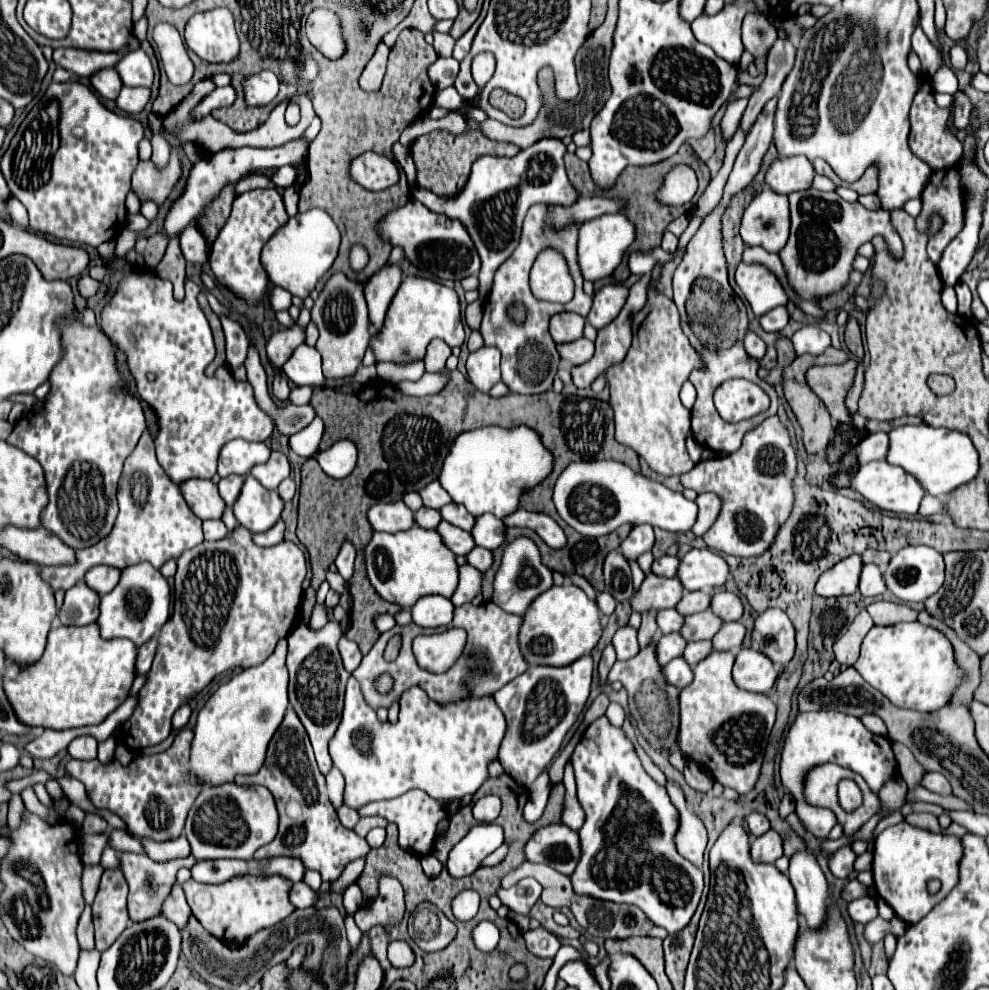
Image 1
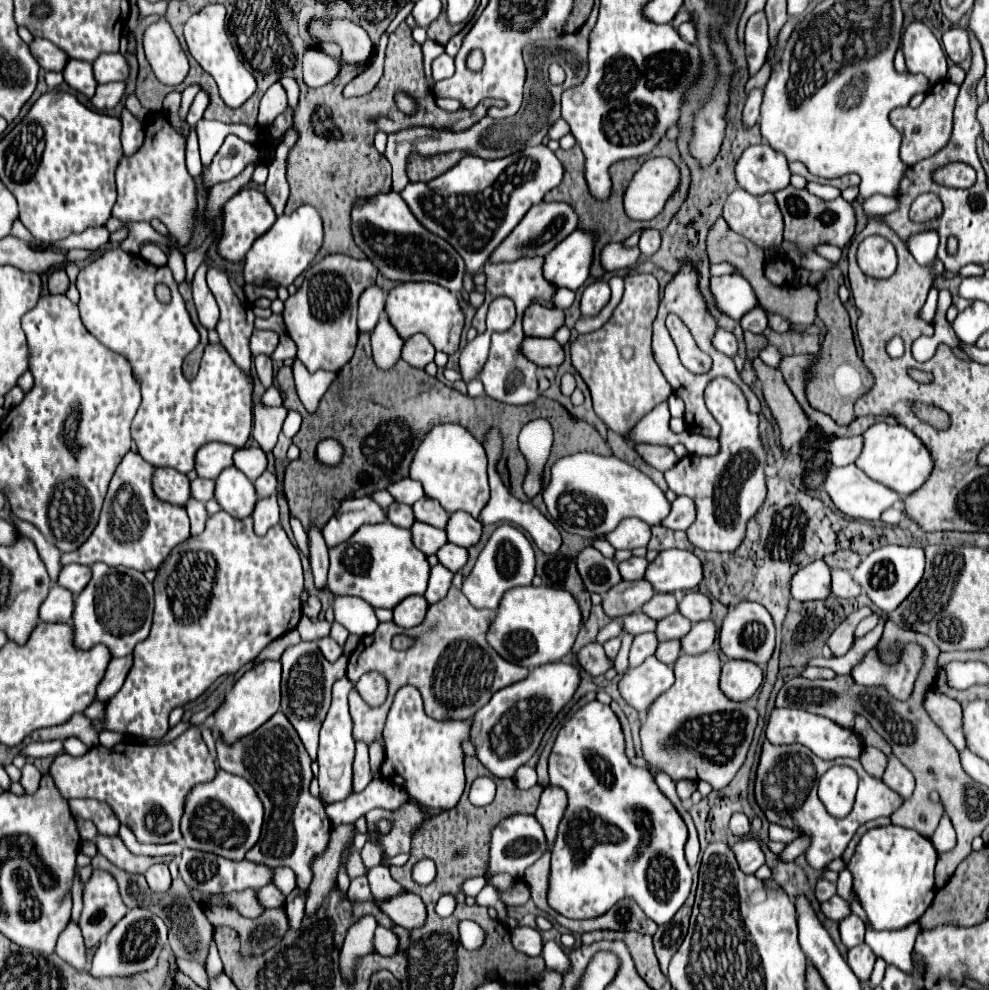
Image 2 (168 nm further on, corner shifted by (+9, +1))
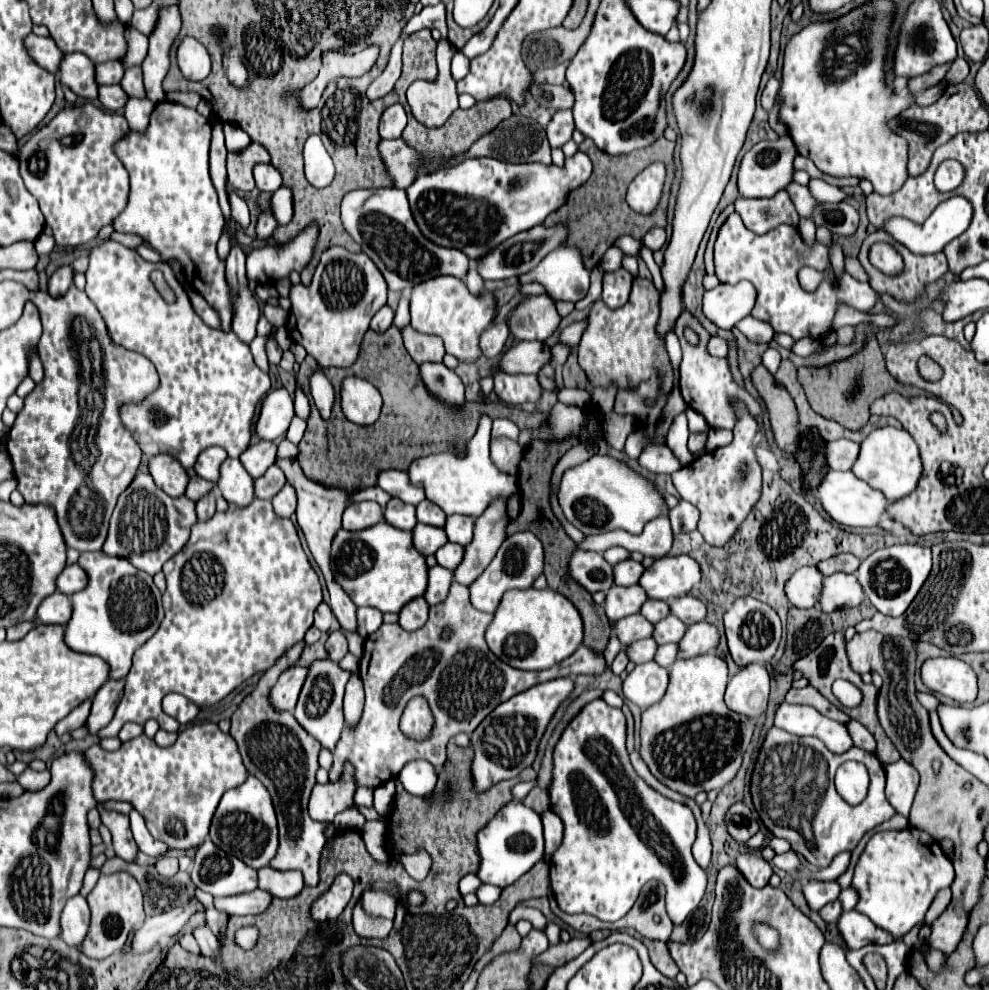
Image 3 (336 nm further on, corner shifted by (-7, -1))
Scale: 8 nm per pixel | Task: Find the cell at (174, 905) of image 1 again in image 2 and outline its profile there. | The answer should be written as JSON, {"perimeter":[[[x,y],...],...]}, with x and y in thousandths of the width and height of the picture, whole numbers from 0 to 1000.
{"perimeter":[[[166,873],[154,875],[154,877],[148,881],[148,891],[150,891],[152,899],[158,901],[158,903],[170,901],[170,897],[174,895],[174,887],[172,887],[170,875],[166,875]]]}

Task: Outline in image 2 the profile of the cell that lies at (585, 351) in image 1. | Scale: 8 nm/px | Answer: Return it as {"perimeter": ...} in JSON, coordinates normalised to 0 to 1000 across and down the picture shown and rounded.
{"perimeter":[[[532,341],[528,347],[528,356],[544,370],[556,372],[564,372],[572,362],[570,349],[564,347],[560,341]]]}

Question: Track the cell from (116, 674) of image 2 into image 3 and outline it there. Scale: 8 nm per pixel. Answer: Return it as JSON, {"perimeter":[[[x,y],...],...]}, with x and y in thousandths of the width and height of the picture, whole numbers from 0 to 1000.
{"perimeter":[[[109,687],[109,689],[105,689],[105,693],[95,703],[93,719],[91,719],[89,727],[87,727],[89,741],[97,741],[105,733],[109,733],[109,729],[113,727],[113,721],[117,717],[119,707],[123,705],[123,699],[125,699],[125,687],[117,687],[117,689]]]}

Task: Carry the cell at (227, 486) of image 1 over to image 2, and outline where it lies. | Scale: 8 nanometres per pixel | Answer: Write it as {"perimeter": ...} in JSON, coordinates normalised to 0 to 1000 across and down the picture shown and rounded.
{"perimeter":[[[198,483],[198,485],[194,485],[194,503],[198,503],[198,505],[208,509],[210,505],[216,503],[216,493],[218,493],[216,485]]]}

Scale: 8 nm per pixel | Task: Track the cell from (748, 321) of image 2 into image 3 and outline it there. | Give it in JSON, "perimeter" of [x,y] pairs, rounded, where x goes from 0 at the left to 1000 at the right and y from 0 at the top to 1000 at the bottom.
{"perimeter":[[[754,319],[752,323],[748,323],[748,327],[744,327],[744,331],[758,343],[758,345],[764,345],[764,347],[777,347],[783,339],[783,333],[779,327],[770,325],[770,323],[764,323],[760,319]]]}

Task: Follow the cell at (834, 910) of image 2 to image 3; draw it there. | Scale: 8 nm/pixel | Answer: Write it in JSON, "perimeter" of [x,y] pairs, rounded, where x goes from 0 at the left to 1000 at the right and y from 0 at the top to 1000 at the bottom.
{"perimeter":[[[845,909],[845,911],[839,911],[837,915],[831,915],[831,917],[827,919],[827,923],[829,923],[829,927],[831,927],[833,931],[837,931],[837,933],[843,933],[843,931],[849,927],[849,923],[851,923],[849,911]]]}

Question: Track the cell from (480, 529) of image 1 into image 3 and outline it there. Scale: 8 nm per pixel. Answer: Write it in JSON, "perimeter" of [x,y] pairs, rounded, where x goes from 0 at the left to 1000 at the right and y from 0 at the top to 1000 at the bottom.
{"perimeter":[[[457,519],[457,521],[451,523],[449,537],[451,537],[453,547],[461,547],[461,549],[469,552],[469,549],[473,549],[477,545],[477,523]]]}

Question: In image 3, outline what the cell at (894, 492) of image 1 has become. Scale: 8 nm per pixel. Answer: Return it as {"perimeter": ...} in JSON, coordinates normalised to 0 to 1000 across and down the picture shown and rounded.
{"perimeter":[[[859,475],[857,477],[835,477],[833,485],[825,493],[825,501],[837,519],[839,525],[843,525],[849,531],[855,533],[874,533],[874,531],[886,531],[890,521],[896,517],[896,511],[900,509],[892,497],[880,493],[876,487],[868,485]]]}

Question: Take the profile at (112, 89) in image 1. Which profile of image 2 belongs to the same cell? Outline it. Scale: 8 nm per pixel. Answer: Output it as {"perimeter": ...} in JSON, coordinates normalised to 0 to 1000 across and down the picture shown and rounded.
{"perimeter":[[[71,59],[65,69],[65,81],[89,99],[93,99],[97,93],[97,79],[93,77],[93,65],[89,63]]]}

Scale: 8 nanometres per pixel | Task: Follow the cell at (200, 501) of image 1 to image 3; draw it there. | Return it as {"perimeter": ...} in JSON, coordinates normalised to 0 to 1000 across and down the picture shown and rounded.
{"perimeter":[[[170,459],[154,461],[150,467],[150,477],[154,479],[158,491],[164,493],[170,501],[178,503],[186,499],[188,489],[190,489],[190,479],[182,471],[182,467],[178,467],[178,463]]]}

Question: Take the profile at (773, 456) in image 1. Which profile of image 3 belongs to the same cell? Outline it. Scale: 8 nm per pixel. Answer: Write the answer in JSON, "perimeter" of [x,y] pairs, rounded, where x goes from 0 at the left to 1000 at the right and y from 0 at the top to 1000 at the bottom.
{"perimeter":[[[744,406],[744,416],[746,426],[740,434],[742,442],[736,451],[714,457],[706,465],[679,479],[679,487],[688,503],[696,505],[708,515],[706,537],[720,552],[732,552],[742,541],[750,525],[766,507],[770,495],[770,473],[762,461],[762,440],[766,436],[766,428],[748,406]]]}

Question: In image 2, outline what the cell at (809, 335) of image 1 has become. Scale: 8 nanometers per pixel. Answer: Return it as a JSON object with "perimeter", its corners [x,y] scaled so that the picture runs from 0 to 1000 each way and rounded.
{"perimeter":[[[777,349],[777,352],[772,352],[772,354],[768,356],[768,362],[770,362],[777,370],[787,372],[787,368],[789,368],[789,364],[791,364],[791,356],[789,356],[785,349]]]}

